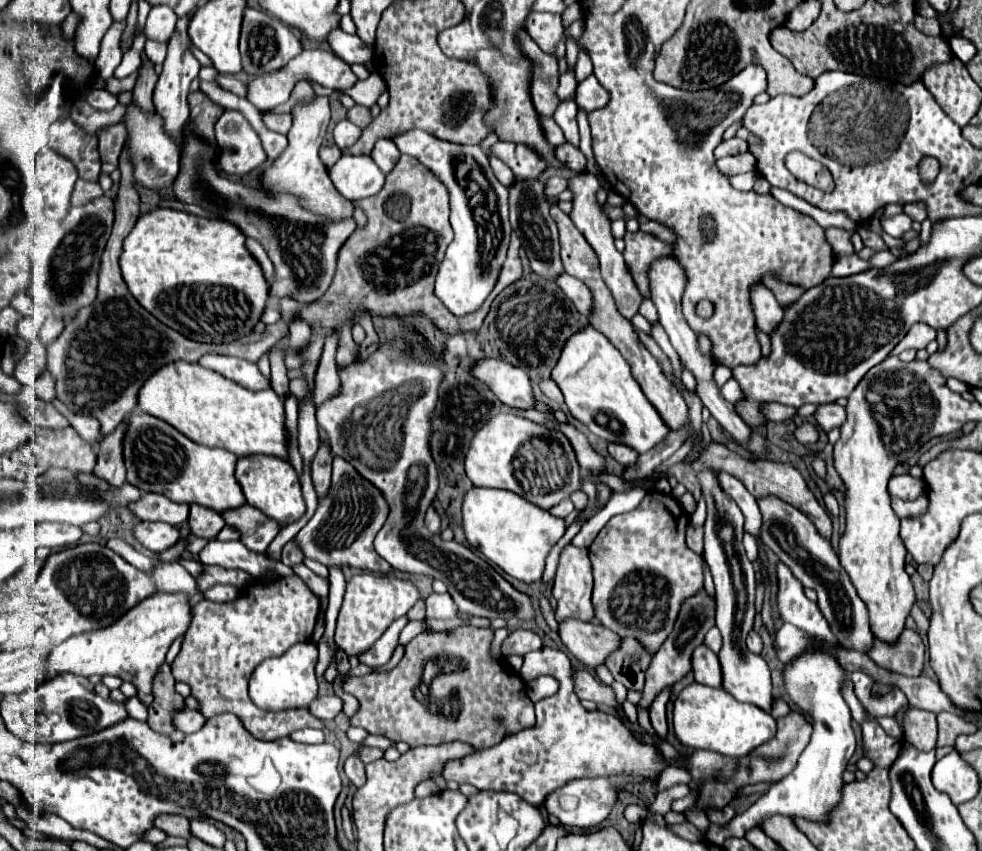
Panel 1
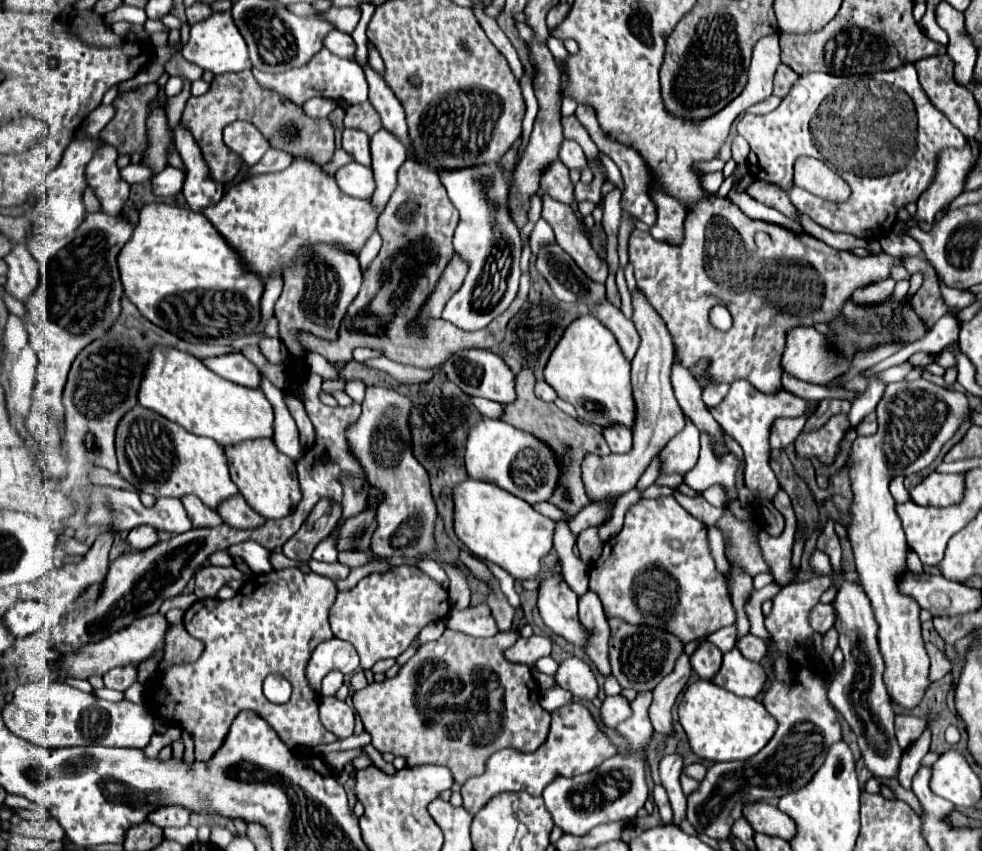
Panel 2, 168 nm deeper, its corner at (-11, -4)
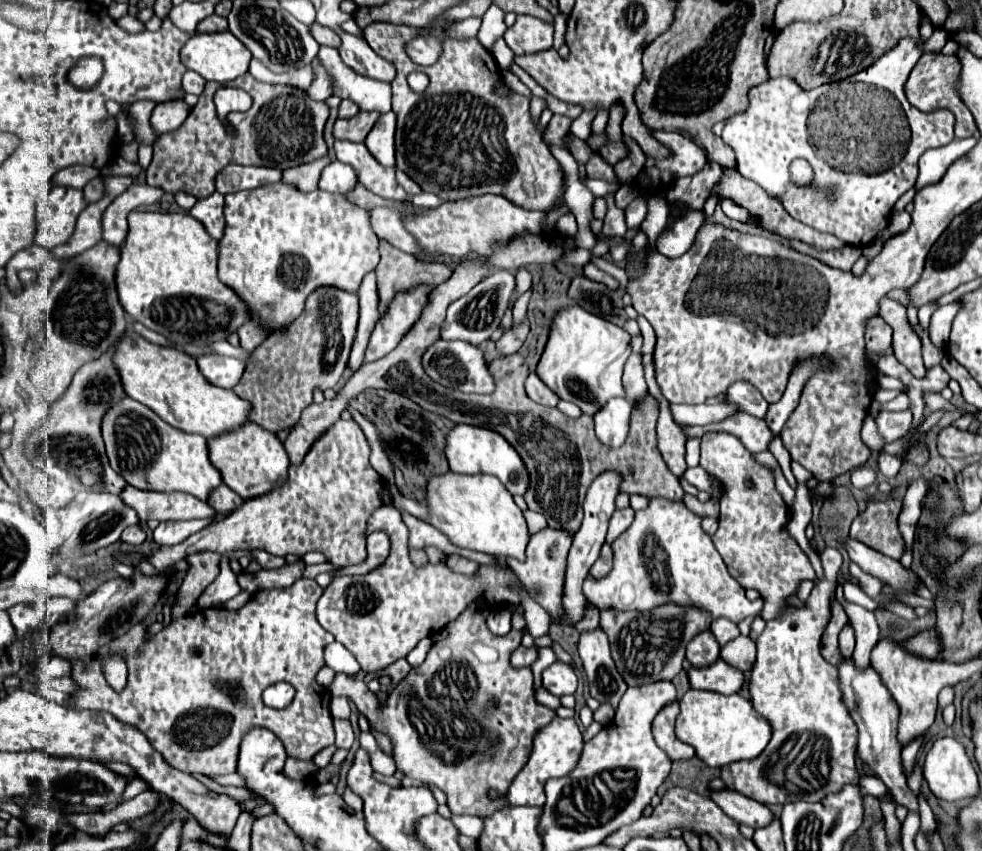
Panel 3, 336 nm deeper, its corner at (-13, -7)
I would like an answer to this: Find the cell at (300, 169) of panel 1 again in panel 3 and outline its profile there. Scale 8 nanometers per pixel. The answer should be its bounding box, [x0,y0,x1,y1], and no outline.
[219,182,379,334]

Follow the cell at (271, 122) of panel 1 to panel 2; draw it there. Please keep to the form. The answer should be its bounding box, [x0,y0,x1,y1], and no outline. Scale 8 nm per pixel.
[183,71,335,183]

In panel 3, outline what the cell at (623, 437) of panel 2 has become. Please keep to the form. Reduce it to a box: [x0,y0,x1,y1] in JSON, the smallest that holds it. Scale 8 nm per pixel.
[595,398,631,446]

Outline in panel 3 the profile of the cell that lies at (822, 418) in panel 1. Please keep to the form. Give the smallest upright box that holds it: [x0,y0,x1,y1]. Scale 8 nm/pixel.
[875,410,913,442]

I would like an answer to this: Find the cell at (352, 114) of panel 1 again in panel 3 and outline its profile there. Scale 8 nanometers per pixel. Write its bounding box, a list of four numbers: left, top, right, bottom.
[333,112,379,142]

